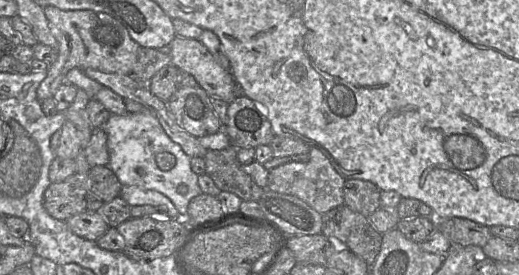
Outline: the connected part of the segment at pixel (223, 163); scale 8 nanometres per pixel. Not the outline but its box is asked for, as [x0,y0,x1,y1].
[206,145,263,201]

